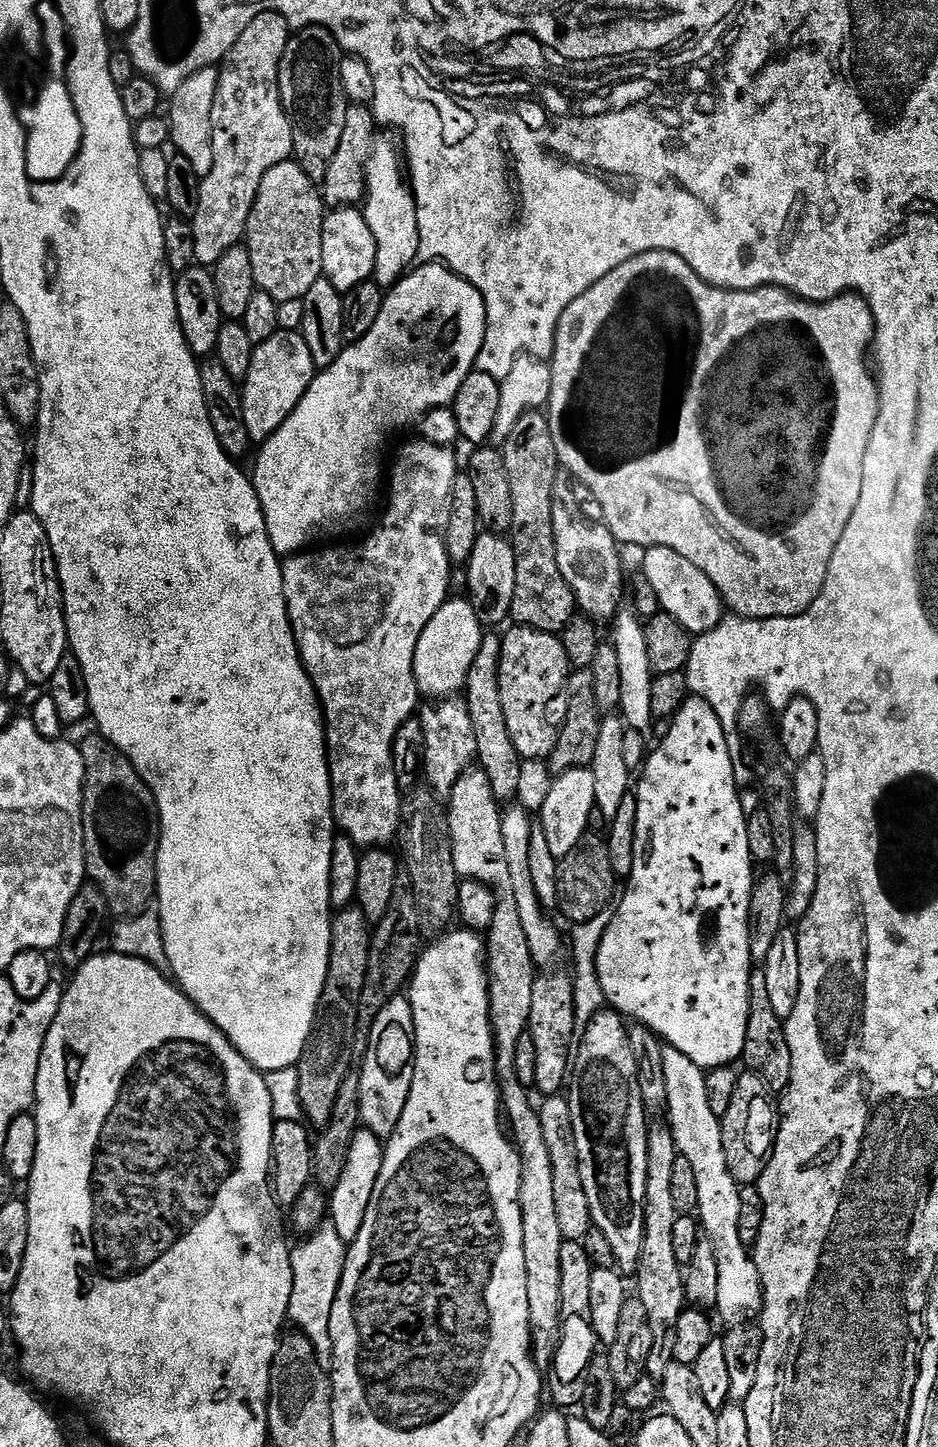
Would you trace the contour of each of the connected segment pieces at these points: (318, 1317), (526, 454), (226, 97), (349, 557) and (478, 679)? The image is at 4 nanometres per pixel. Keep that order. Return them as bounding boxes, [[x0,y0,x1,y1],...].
[[288,1226,348,1370],[502,410,578,634],[190,12,292,266],[282,438,458,850],[462,635,524,802]]

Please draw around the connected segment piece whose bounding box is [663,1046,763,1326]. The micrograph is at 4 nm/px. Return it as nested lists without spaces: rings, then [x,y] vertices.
[[[666,1046],[663,1050],[663,1073],[667,1106],[665,1108],[666,1122],[675,1140],[677,1153],[684,1156],[697,1178],[698,1208],[696,1211],[698,1222],[711,1245],[714,1246],[714,1258],[717,1259],[718,1294],[716,1295],[716,1312],[728,1326],[740,1326],[753,1321],[763,1311],[763,1288],[758,1274],[756,1261],[752,1257],[749,1247],[744,1246],[740,1239],[740,1185],[729,1172],[726,1164],[726,1154],[722,1146],[721,1119],[712,1113],[708,1102],[707,1080],[705,1069],[698,1067],[686,1054]]]

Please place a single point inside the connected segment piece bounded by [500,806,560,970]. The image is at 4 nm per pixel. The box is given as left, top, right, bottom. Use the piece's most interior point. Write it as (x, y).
(541, 932)

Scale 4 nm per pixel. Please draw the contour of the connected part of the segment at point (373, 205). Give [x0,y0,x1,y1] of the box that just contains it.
[362,143,420,290]

